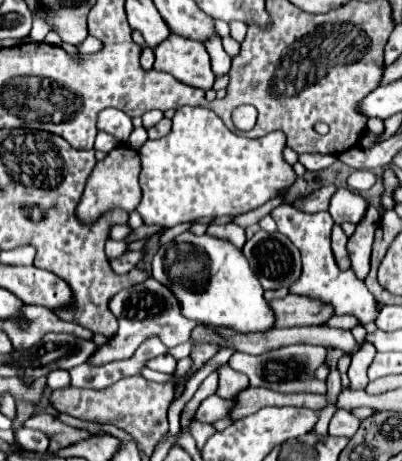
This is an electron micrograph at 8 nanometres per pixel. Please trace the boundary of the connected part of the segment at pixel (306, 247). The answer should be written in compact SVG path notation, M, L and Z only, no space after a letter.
M281 204L271 212L271 216L275 218L277 228L301 252L303 272L301 272L301 280L297 280L297 284L293 284L291 292L313 296L313 298L319 296L325 304L331 304L335 308L335 314L345 314L345 312L355 314L361 320L361 324L375 322L375 318L379 316L379 308L377 308L377 302L373 300L373 294L365 288L363 280L353 276L353 270L339 270L339 266L335 264L335 258L333 258L333 252L331 252L333 218L329 216L329 212L307 214L307 212L295 210L289 204Z

